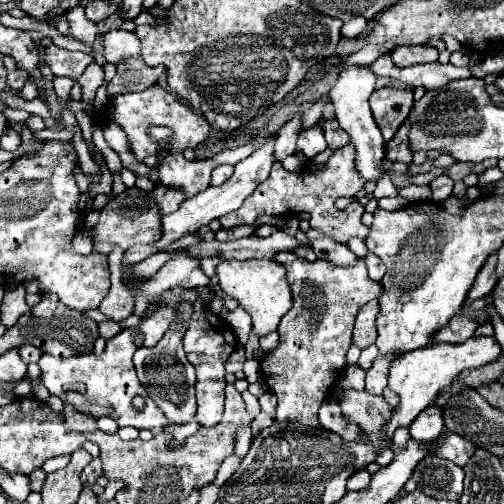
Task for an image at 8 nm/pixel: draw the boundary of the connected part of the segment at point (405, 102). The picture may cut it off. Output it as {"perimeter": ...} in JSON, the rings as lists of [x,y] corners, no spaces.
{"perimeter":[[[386,87],[380,91],[374,91],[370,97],[370,107],[374,121],[378,123],[384,141],[390,141],[398,127],[406,121],[410,109],[412,109],[414,97],[412,89],[396,89]]]}

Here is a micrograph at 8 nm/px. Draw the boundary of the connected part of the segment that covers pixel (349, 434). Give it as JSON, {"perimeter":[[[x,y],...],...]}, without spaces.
{"perimeter":[[[327,399],[322,403],[319,412],[318,420],[320,424],[336,434],[347,442],[358,442],[361,440],[363,433],[362,429],[350,423],[342,414],[341,408],[334,399]]]}

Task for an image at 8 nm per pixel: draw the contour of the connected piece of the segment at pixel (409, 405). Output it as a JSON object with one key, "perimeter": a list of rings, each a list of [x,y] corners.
{"perimeter":[[[492,335],[492,337],[472,337],[460,345],[436,343],[426,349],[410,351],[408,355],[402,355],[400,359],[394,359],[390,365],[388,387],[400,395],[400,407],[394,411],[390,423],[384,425],[384,435],[390,439],[398,427],[408,427],[420,415],[420,411],[424,411],[434,401],[434,397],[444,387],[452,385],[452,381],[456,379],[456,375],[460,375],[460,371],[484,367],[484,365],[496,361],[500,357],[500,353],[502,353],[500,345]]]}

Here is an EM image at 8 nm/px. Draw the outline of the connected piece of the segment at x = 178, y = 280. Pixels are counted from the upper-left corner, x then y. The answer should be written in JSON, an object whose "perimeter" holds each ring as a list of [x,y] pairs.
{"perimeter":[[[178,253],[172,257],[174,259],[164,263],[164,267],[152,279],[148,279],[136,289],[134,301],[136,301],[138,317],[142,317],[148,303],[166,289],[172,289],[172,287],[188,289],[188,287],[208,287],[210,285],[210,279],[200,267],[200,257],[194,257],[190,253]]]}

